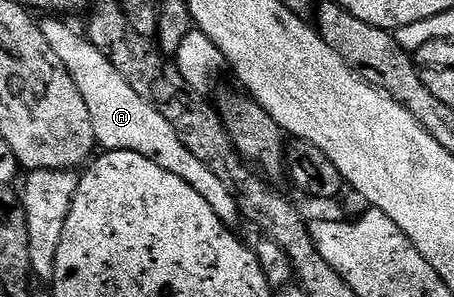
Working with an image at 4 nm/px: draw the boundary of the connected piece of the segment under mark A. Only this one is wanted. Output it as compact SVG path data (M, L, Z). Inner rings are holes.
M62 19L44 20L47 21L42 21L41 27L45 42L53 46L53 54L61 58L73 82L77 82L77 90L81 90L85 106L89 106L89 118L93 118L96 145L109 152L141 154L149 158L149 162L157 162L161 170L169 170L169 174L177 174L181 182L189 182L189 186L193 186L193 190L197 190L197 194L201 194L201 198L209 202L213 214L217 214L217 218L221 218L227 228L238 229L241 217L233 194L229 194L225 182L221 182L221 178L217 178L217 174L213 174L213 170L209 170L209 166L205 166L205 162L196 158L189 146L185 146L185 142L177 138L177 130L173 130L173 126L169 126L169 122L161 118L157 109L145 102L145 98L141 98L141 94L137 94L137 90L133 90L133 86L129 86L125 78L121 78L113 62L109 62L109 58L105 58L105 54L101 54L101 50L97 50L97 46L93 46L86 35L79 33L78 36L69 25L59 21Z

